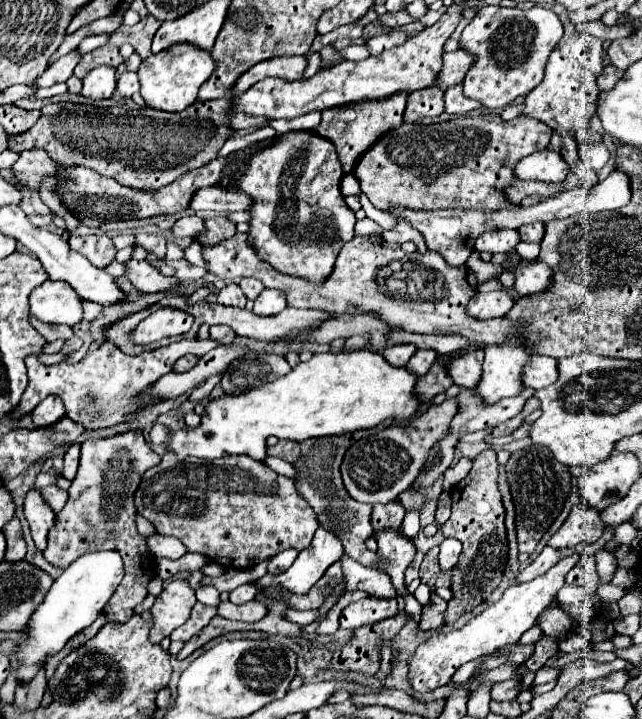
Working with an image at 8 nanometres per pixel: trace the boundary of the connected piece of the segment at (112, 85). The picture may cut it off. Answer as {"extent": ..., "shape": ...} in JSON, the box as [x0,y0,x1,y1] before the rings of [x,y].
{"extent":[82,66,116,100],"shape":[[[108,66],[94,68],[84,80],[82,80],[82,96],[92,100],[110,98],[116,90],[116,70]]]}

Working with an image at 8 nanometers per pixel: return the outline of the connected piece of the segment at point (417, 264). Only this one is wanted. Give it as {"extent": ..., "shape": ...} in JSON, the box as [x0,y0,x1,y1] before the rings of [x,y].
{"extent":[202,232,536,354],"shape":[[[240,232],[218,246],[204,246],[202,250],[204,260],[208,262],[208,272],[214,276],[220,276],[220,280],[234,280],[234,278],[258,278],[266,288],[276,288],[286,294],[288,306],[292,308],[314,308],[314,310],[324,310],[330,314],[374,314],[382,322],[388,322],[392,328],[404,328],[406,332],[424,332],[424,334],[462,334],[472,342],[482,342],[482,344],[506,344],[508,340],[520,342],[530,354],[536,354],[534,342],[526,336],[526,332],[520,330],[522,324],[512,322],[508,318],[492,318],[492,320],[474,320],[466,314],[466,304],[468,300],[476,294],[476,276],[472,270],[466,266],[454,268],[446,264],[444,258],[436,252],[412,252],[406,254],[400,248],[390,248],[386,244],[374,244],[370,236],[354,236],[350,242],[344,244],[344,248],[338,254],[334,272],[326,278],[324,284],[312,286],[304,278],[296,276],[286,276],[276,272],[272,266],[268,266],[264,260],[256,256],[252,246],[248,246],[248,232]]]}

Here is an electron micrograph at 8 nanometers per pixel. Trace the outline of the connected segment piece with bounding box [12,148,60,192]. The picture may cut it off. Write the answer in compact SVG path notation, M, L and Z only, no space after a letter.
M24 150L18 158L18 162L12 166L14 176L18 178L20 184L28 186L30 192L38 192L40 178L42 176L54 176L58 172L58 164L54 164L52 158L44 150Z

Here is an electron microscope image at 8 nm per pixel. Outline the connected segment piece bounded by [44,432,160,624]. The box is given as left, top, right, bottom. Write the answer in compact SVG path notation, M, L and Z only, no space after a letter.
M126 432L114 438L84 442L80 448L78 474L68 488L68 502L56 514L56 524L52 530L48 530L44 558L56 568L68 568L70 562L86 552L116 550L122 556L124 578L104 608L108 622L128 622L134 614L134 608L146 598L148 582L156 576L156 556L150 554L146 538L142 538L136 530L134 494L142 474L158 462L160 456L150 450L142 432Z

